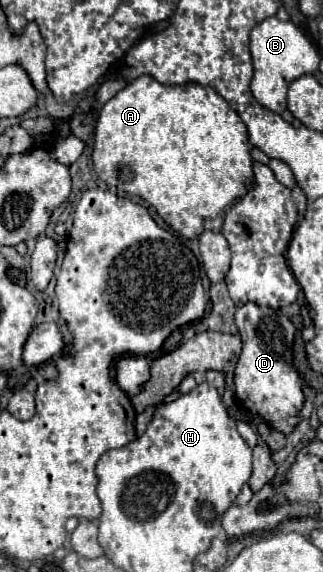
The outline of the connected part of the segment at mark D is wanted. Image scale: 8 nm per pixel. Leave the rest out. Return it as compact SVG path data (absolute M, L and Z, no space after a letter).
M246 302L236 308L234 324L242 338L242 352L234 370L236 396L240 404L266 418L272 428L290 434L298 424L298 412L304 404L302 380L292 364L292 344L296 328L282 312L270 306L258 306L256 302Z

